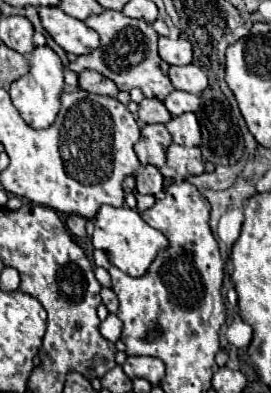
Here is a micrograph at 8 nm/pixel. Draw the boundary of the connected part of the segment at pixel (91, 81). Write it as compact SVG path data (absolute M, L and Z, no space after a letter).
M85 69L85 71L79 73L79 87L85 89L87 93L107 95L107 97L117 97L117 93L119 93L117 85L111 79L103 77L97 71L89 71L89 69Z

